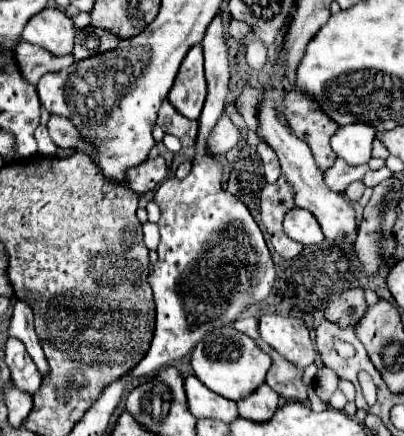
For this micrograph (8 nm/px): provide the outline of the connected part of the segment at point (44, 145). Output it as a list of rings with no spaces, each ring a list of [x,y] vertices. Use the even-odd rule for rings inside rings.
[[[43,111],[43,117],[41,117],[41,125],[37,127],[35,131],[35,139],[37,139],[37,145],[39,145],[39,155],[41,157],[53,157],[55,151],[57,151],[57,145],[51,141],[49,133],[47,133],[47,119],[49,119],[49,113]]]

